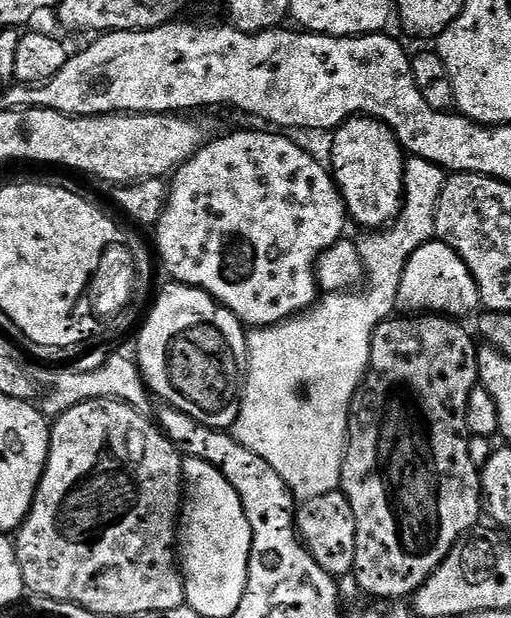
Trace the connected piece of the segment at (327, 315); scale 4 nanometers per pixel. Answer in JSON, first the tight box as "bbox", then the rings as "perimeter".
{"bbox":[234,156,445,501],"perimeter":[[[409,156],[404,162],[404,203],[400,206],[400,214],[398,214],[391,225],[379,231],[365,232],[363,234],[365,237],[362,239],[359,238],[356,241],[360,257],[364,260],[364,272],[366,274],[366,286],[368,285],[368,290],[365,293],[360,293],[361,291],[345,291],[321,296],[311,309],[306,309],[304,312],[298,313],[295,317],[290,317],[286,321],[279,321],[276,325],[253,328],[247,334],[248,356],[246,358],[246,380],[242,385],[240,414],[234,426],[234,436],[238,443],[242,443],[250,451],[254,451],[254,455],[266,459],[266,463],[270,463],[270,467],[274,467],[274,471],[278,471],[278,475],[287,483],[293,497],[297,499],[309,501],[318,495],[335,493],[340,489],[340,472],[342,471],[344,450],[348,440],[348,415],[352,411],[352,400],[356,398],[356,393],[360,390],[361,383],[364,382],[364,375],[368,372],[372,336],[381,321],[386,321],[389,317],[393,316],[396,309],[398,287],[402,283],[402,271],[406,271],[406,263],[410,259],[410,255],[414,255],[414,251],[418,251],[418,247],[422,247],[427,241],[433,240],[436,236],[436,208],[438,207],[438,199],[440,198],[440,192],[445,180],[445,170],[441,169],[439,165],[430,163],[421,157]]]}

